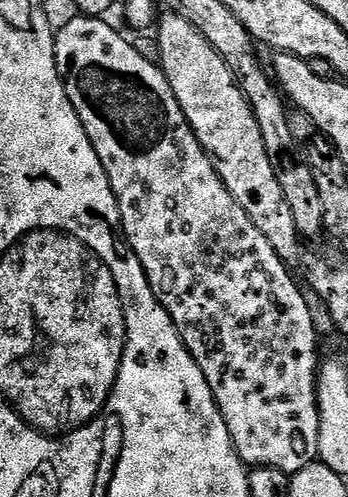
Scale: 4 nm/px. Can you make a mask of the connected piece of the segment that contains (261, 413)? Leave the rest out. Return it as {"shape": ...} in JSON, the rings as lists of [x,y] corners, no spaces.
{"shape":[[[77,17],[78,19],[70,19],[67,21],[66,24],[63,25],[61,28],[60,26],[57,28],[55,37],[54,37],[54,53],[58,57],[59,64],[66,65],[66,63],[70,63],[70,72],[65,72],[64,75],[64,82],[66,84],[66,92],[68,93],[68,97],[72,101],[72,105],[76,109],[76,113],[80,117],[80,121],[84,125],[84,129],[88,133],[88,137],[92,141],[92,145],[96,149],[96,153],[100,157],[100,161],[104,165],[104,169],[106,170],[106,176],[108,177],[108,181],[112,185],[112,189],[114,190],[114,195],[118,199],[118,217],[122,220],[122,234],[126,236],[126,242],[130,244],[130,248],[136,253],[136,257],[140,261],[140,265],[144,269],[144,273],[148,277],[148,281],[150,282],[150,288],[152,289],[152,293],[159,301],[162,302],[162,307],[167,313],[170,314],[172,317],[172,321],[176,325],[176,329],[178,330],[178,336],[184,341],[184,345],[188,350],[190,350],[190,356],[195,359],[198,364],[200,365],[200,369],[204,373],[204,377],[208,381],[208,385],[212,389],[212,393],[214,394],[214,399],[218,402],[218,408],[220,409],[220,413],[224,417],[224,421],[228,425],[228,433],[232,437],[232,441],[234,442],[234,447],[238,451],[238,455],[242,458],[242,462],[246,464],[247,468],[255,469],[255,468],[270,468],[272,470],[282,471],[283,474],[292,477],[296,472],[300,469],[304,469],[308,465],[312,465],[318,458],[318,446],[320,445],[320,435],[321,435],[321,409],[318,407],[318,377],[319,377],[319,370],[320,370],[320,358],[318,359],[318,331],[314,328],[314,315],[310,312],[310,307],[306,304],[306,299],[302,296],[302,291],[298,288],[298,283],[296,280],[290,276],[292,273],[291,268],[283,263],[281,257],[279,257],[276,253],[276,249],[272,247],[268,243],[266,237],[264,237],[263,233],[260,233],[260,230],[256,229],[256,225],[252,223],[252,221],[248,217],[248,213],[244,211],[240,207],[240,205],[233,199],[232,193],[228,193],[228,189],[224,185],[224,181],[218,174],[216,173],[216,169],[214,168],[214,160],[207,155],[206,151],[200,145],[200,141],[194,136],[194,131],[190,127],[190,122],[184,117],[184,113],[180,109],[180,105],[176,101],[176,97],[172,93],[172,89],[168,85],[168,81],[166,80],[166,75],[162,71],[161,66],[157,62],[154,63],[150,59],[145,59],[144,56],[141,55],[140,52],[137,51],[136,48],[133,47],[132,44],[129,43],[128,40],[125,39],[124,36],[121,35],[120,32],[117,31],[114,27],[109,27],[108,24],[105,22],[107,21],[105,18],[102,17]]]}

